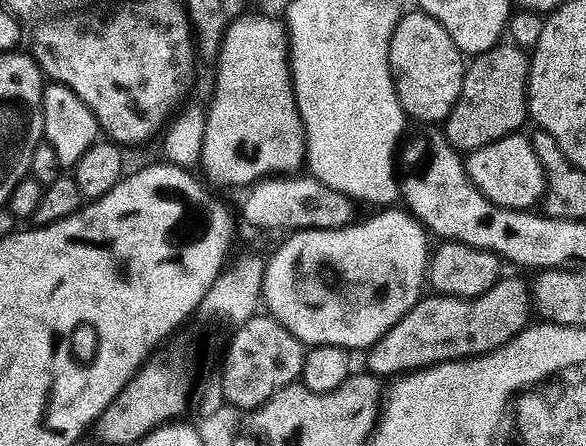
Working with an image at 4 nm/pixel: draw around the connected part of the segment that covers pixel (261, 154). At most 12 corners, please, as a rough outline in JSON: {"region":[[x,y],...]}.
{"region":[[227,25],[198,161],[213,185],[299,173],[288,30]]}

